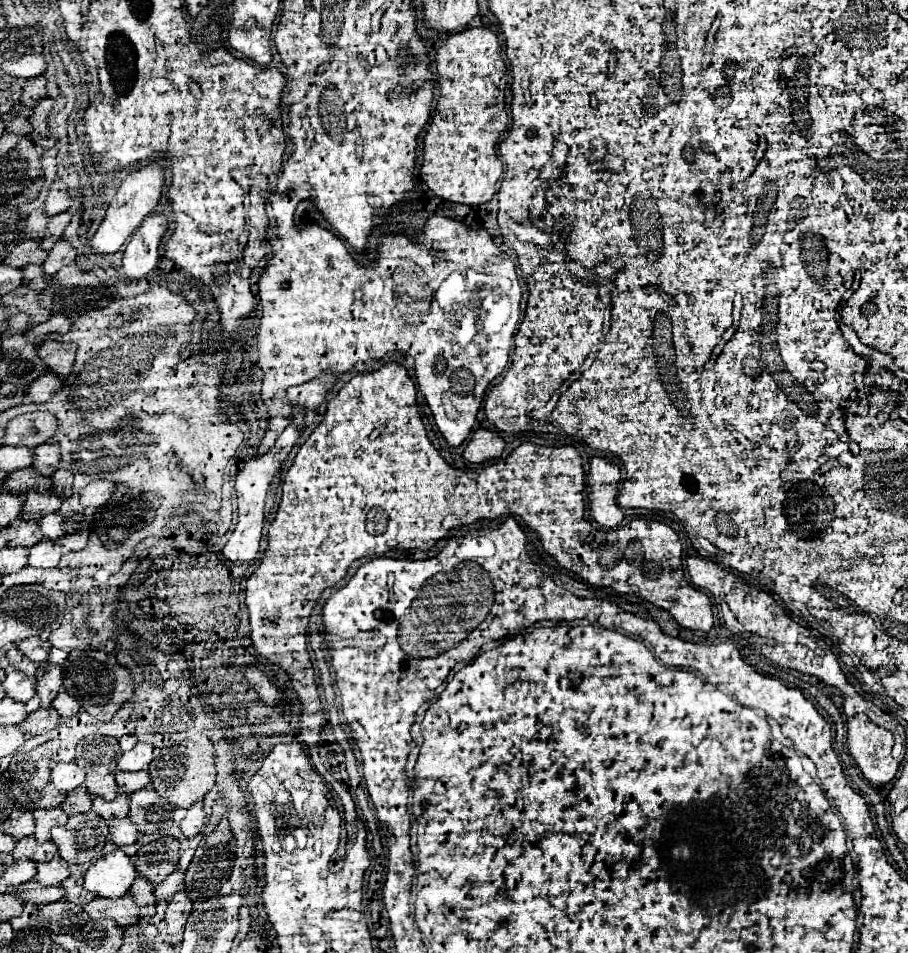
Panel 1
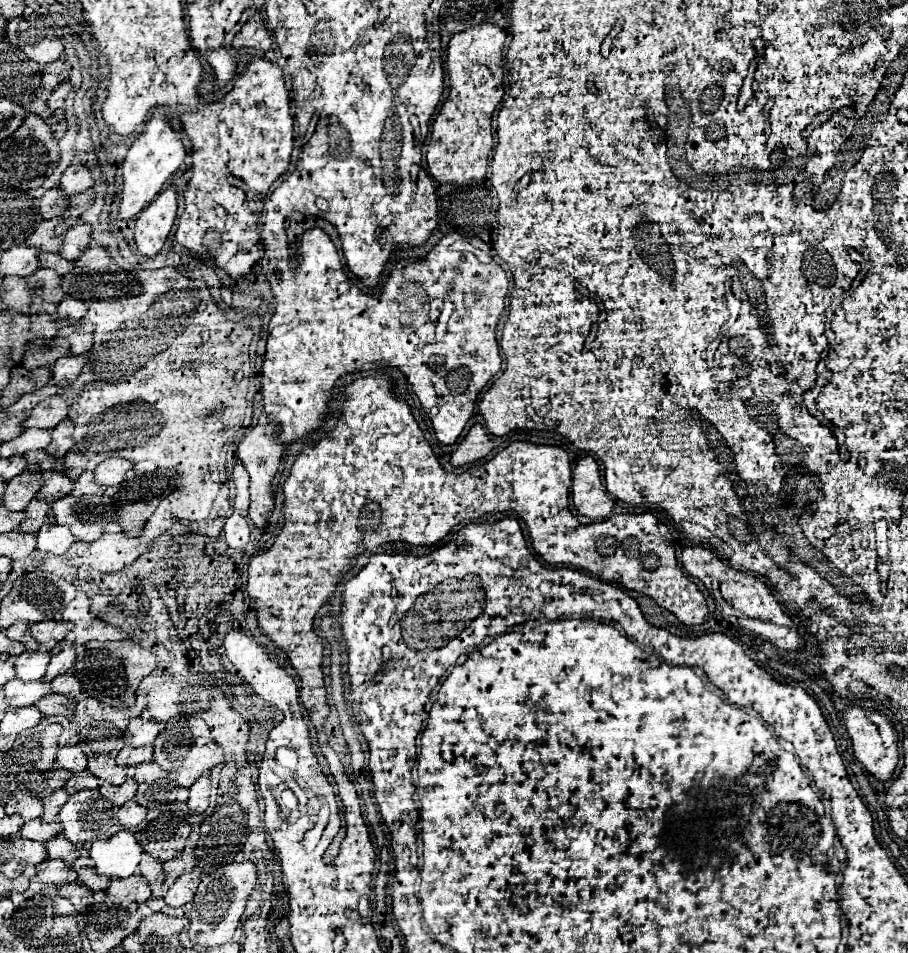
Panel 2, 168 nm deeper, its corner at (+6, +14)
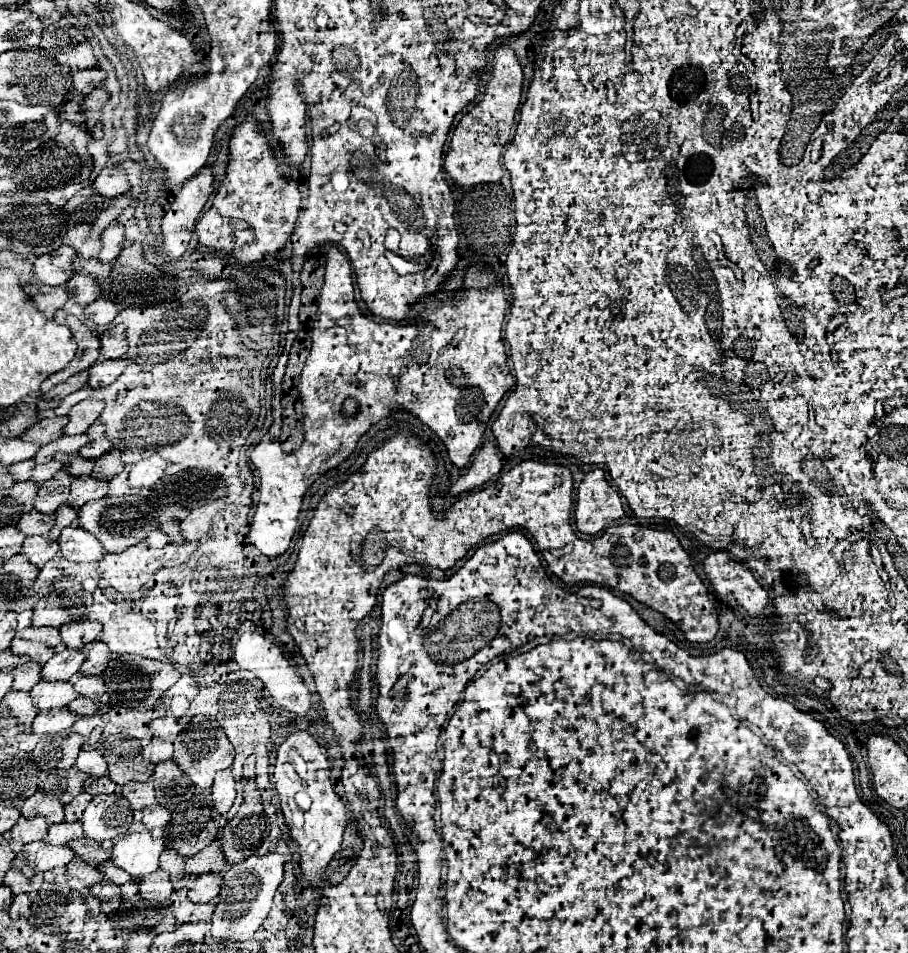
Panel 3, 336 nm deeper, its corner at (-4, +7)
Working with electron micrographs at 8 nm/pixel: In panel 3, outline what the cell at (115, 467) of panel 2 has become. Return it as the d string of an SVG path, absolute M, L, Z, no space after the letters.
M152 456L130 467L130 487L152 487L164 474L168 462L160 456Z

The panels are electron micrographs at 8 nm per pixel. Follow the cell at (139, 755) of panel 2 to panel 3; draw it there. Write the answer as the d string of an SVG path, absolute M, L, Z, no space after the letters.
M152 739L142 751L142 755L152 763L172 759L172 753L174 753L174 745L170 739Z

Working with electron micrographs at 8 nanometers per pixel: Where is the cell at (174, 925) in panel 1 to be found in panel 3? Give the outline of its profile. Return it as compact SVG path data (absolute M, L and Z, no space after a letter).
M204 873L190 883L188 898L193 903L208 903L220 893L222 878L216 873Z

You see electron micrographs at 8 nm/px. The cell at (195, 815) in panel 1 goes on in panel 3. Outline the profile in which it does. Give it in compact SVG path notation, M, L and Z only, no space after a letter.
M222 771L216 775L214 785L212 785L212 799L214 799L214 807L220 813L226 813L232 805L234 805L234 797L236 797L236 779L234 775L228 771Z

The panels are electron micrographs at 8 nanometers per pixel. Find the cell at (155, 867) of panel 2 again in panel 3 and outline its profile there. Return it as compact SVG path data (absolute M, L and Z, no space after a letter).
M166 849L160 857L160 867L166 869L172 875L172 881L174 879L184 879L184 877L180 877L184 873L184 859L176 851Z

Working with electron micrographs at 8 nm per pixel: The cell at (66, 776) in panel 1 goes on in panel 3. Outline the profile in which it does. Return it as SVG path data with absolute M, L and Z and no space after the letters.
M80 751L78 759L76 759L76 767L90 777L102 777L108 771L106 759L96 751Z

